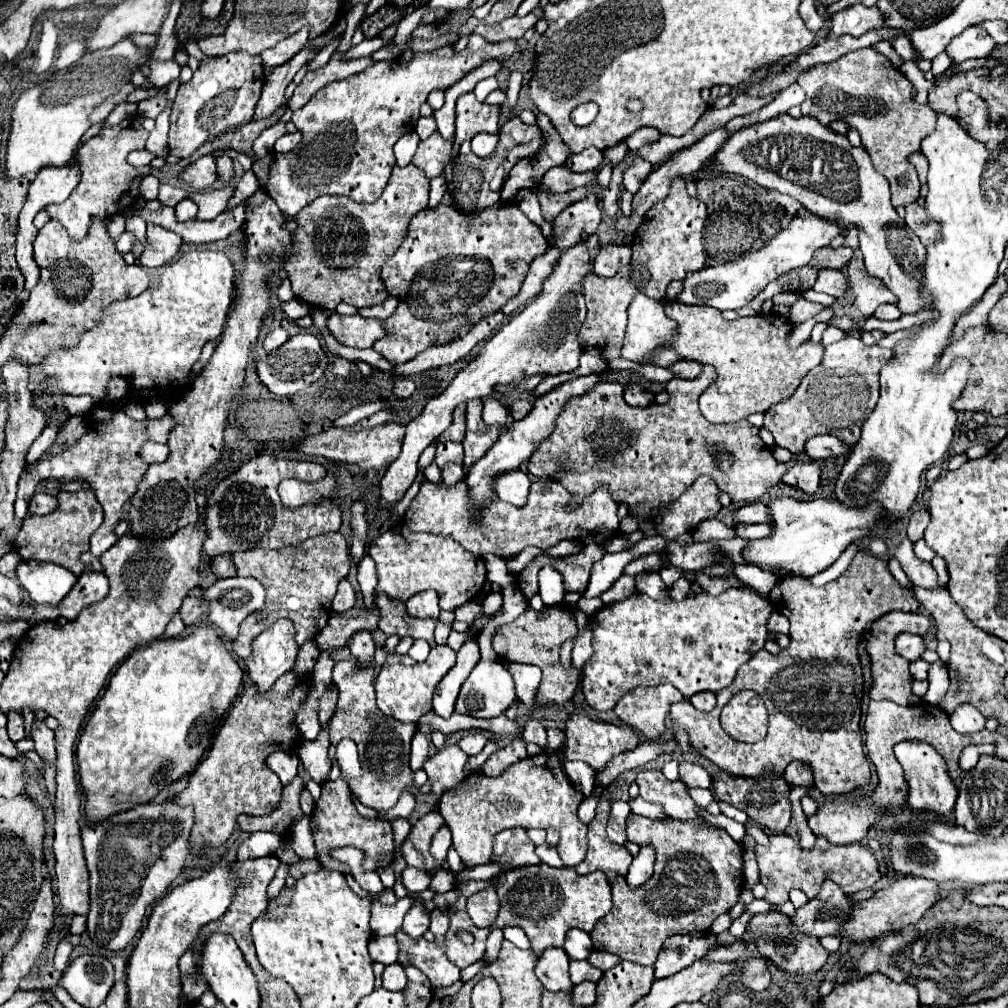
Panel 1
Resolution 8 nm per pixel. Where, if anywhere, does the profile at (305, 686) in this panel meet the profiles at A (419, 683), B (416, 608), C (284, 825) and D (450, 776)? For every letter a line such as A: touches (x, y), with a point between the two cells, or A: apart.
A: apart
B: apart
C: touches (261, 815)
D: apart

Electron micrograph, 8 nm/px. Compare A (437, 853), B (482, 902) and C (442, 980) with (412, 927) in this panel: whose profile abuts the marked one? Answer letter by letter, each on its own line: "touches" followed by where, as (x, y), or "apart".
A: apart
B: apart
C: touches (408, 936)

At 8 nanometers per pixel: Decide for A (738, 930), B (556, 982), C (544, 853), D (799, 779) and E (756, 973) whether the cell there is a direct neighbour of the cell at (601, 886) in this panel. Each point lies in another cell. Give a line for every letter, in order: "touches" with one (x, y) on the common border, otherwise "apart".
A: apart
B: touches (550, 947)
C: touches (552, 866)
D: apart
E: apart

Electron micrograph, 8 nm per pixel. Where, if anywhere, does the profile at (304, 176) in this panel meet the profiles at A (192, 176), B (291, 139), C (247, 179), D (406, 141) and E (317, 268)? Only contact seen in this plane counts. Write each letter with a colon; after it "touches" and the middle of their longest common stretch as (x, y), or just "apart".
A: apart
B: touches (294, 148)
C: touches (257, 178)
D: touches (395, 143)
E: touches (349, 197)

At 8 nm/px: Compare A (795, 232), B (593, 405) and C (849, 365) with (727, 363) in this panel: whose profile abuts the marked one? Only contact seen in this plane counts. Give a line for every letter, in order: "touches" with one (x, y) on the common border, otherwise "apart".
A: touches (698, 304)
B: touches (703, 393)
C: touches (799, 384)

